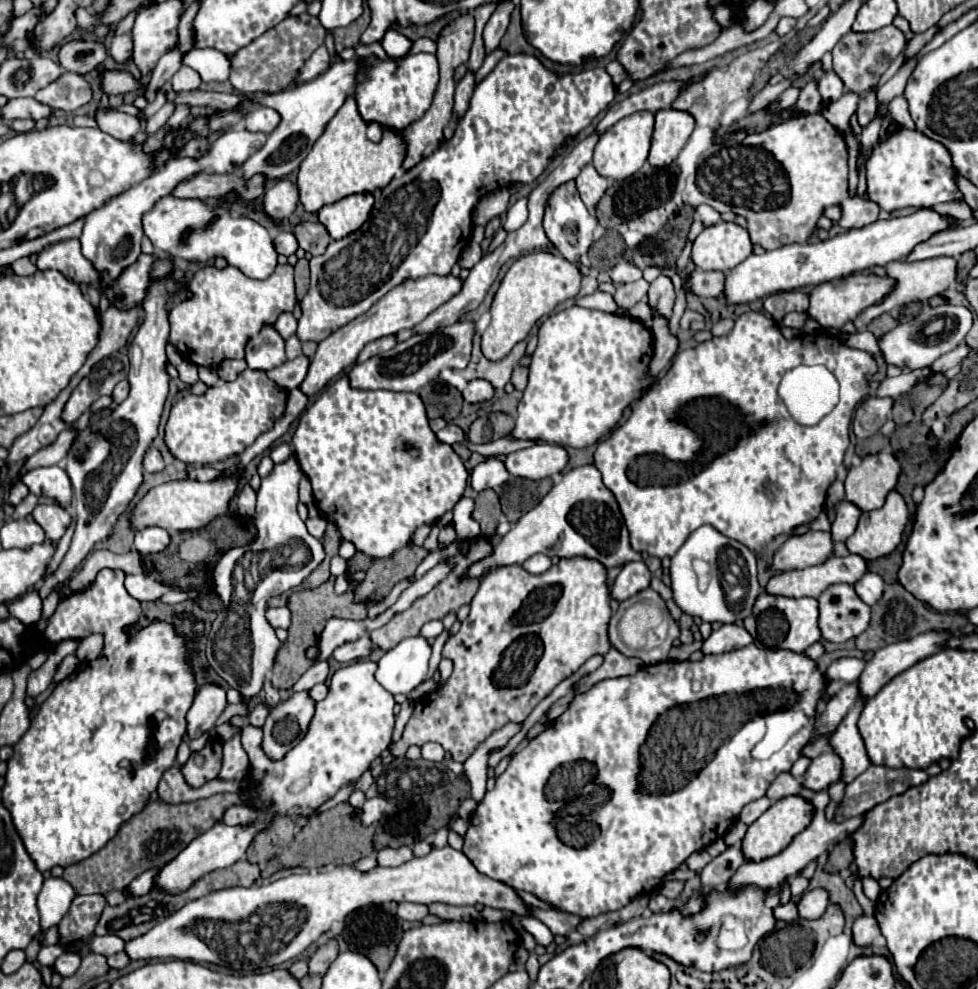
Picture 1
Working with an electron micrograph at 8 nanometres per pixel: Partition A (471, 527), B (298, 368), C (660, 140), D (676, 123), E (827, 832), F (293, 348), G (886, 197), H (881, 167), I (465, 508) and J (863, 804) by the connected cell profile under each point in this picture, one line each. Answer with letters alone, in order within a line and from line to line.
A I
B
C D
E
F
G H
J

